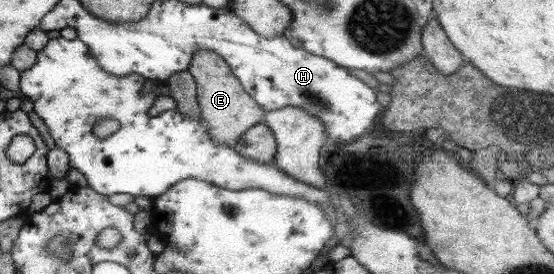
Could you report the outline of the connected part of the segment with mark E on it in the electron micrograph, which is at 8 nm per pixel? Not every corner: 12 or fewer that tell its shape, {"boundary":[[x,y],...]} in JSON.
{"boundary":[[216,53],[188,66],[200,117],[227,146],[265,112]]}

